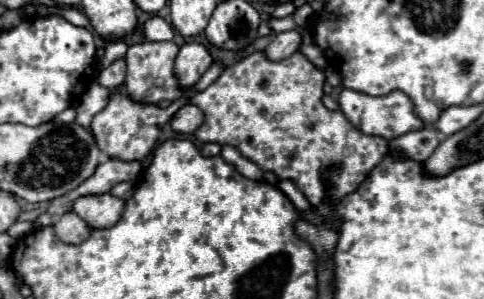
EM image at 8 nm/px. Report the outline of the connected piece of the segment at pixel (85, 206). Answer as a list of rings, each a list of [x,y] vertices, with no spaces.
[[[91,194],[77,198],[73,212],[77,212],[91,228],[109,228],[121,218],[123,206],[125,202],[111,194]]]

